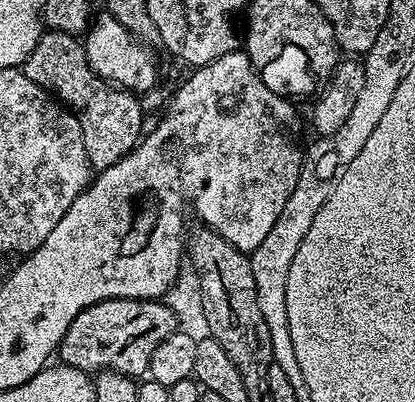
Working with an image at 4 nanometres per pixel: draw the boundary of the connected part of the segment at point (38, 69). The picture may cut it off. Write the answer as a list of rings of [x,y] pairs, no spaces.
[[[57,29],[41,33],[34,51],[30,51],[23,63],[22,72],[26,79],[38,83],[76,114],[93,170],[110,168],[140,144],[145,132],[141,98],[131,89],[121,89],[95,73],[79,36]]]

